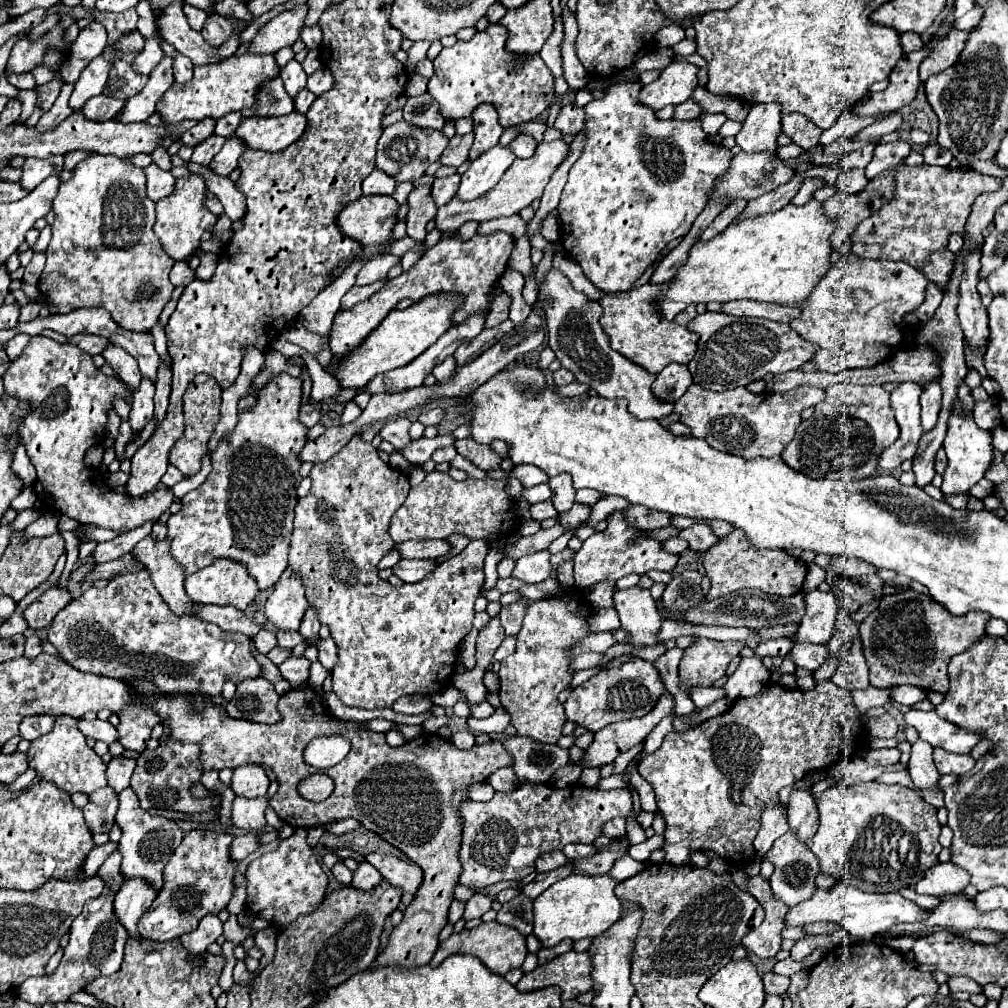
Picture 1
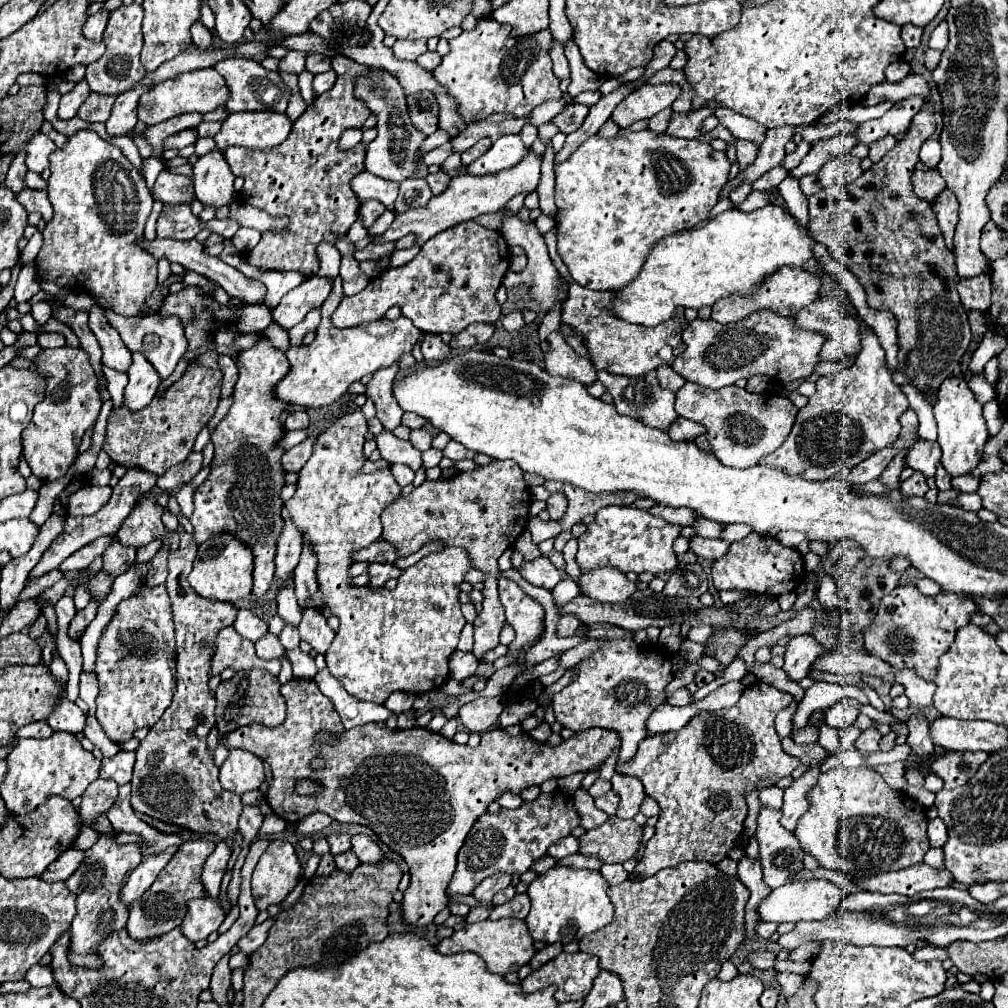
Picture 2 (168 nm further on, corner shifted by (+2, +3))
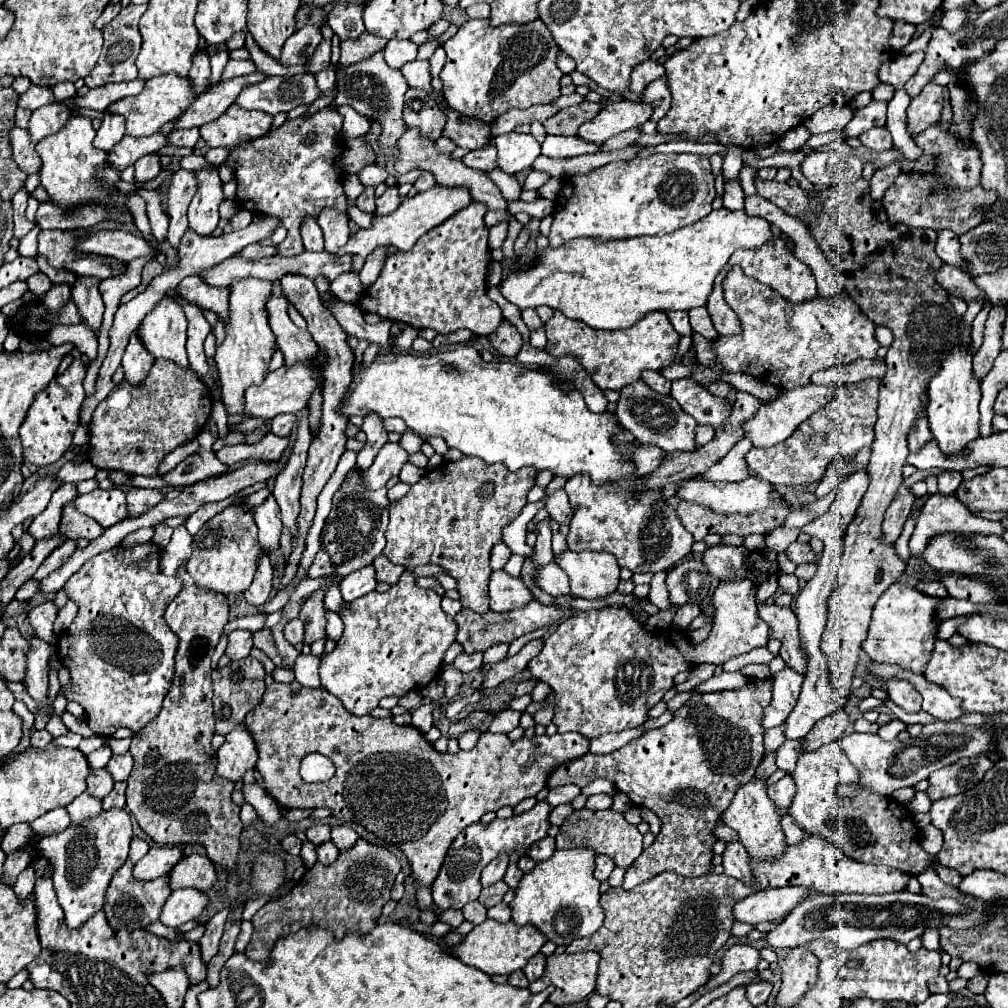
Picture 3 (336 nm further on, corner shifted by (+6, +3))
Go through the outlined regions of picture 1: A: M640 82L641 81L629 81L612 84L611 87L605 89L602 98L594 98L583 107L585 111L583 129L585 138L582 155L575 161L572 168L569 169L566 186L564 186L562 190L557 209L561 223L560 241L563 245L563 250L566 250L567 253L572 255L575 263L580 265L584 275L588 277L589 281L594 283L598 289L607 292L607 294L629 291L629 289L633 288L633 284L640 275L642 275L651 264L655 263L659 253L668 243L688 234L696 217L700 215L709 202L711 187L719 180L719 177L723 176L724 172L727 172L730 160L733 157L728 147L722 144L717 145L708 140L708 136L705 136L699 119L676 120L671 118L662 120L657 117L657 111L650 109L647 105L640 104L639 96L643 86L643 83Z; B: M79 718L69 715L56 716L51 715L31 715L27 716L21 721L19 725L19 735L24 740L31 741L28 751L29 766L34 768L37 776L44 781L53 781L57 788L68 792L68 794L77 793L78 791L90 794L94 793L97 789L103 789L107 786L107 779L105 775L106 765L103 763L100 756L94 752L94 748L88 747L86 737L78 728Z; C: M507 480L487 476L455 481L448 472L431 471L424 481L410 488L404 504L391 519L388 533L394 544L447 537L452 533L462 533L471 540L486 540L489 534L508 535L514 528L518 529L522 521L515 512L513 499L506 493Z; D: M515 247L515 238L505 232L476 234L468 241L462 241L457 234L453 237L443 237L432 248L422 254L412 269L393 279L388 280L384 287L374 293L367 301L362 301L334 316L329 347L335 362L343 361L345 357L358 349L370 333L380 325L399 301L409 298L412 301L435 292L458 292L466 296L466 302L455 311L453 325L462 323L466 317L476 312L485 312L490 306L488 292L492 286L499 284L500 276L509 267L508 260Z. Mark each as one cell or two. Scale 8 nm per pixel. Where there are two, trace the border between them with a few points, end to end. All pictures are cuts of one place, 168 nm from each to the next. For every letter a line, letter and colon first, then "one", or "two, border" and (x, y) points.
A: one
B: two, border (55, 718), (53, 726), (47, 732), (31, 741)
C: one
D: one

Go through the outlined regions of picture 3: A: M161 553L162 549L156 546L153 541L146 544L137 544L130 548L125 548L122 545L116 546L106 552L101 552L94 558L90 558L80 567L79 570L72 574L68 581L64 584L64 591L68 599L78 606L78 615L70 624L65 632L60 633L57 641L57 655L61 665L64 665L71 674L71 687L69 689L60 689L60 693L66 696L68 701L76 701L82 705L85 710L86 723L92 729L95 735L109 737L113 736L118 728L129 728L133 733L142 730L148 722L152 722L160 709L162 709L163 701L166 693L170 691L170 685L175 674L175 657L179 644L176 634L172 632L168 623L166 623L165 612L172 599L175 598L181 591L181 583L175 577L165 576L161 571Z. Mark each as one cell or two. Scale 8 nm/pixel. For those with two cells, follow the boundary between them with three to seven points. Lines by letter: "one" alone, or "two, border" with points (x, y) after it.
A: one

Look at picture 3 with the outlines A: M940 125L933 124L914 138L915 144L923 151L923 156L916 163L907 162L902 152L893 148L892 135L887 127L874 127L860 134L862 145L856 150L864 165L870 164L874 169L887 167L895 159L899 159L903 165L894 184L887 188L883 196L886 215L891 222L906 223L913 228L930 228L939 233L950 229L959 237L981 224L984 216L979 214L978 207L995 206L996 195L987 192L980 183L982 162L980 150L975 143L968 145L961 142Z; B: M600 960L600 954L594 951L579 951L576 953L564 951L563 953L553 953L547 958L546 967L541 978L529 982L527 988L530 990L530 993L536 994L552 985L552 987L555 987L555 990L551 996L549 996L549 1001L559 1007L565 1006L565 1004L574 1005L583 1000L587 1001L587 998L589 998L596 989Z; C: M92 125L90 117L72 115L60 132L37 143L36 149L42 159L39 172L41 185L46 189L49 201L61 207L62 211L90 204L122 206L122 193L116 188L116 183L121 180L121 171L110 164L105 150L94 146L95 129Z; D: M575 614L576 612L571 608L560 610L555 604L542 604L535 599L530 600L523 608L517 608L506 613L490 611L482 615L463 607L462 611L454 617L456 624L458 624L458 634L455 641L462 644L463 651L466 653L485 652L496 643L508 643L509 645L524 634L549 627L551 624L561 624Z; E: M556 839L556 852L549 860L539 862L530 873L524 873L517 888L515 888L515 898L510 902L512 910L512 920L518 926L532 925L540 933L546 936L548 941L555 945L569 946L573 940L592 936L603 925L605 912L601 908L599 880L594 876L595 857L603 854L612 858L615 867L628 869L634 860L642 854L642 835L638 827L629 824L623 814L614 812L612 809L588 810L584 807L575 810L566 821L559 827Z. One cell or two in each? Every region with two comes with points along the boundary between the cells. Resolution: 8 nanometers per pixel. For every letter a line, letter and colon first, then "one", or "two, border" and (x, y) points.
A: two, border (862, 145), (872, 152), (881, 152), (892, 148)
B: one
C: one
D: one
E: two, border (557, 849), (570, 849), (581, 846), (589, 847), (597, 854)

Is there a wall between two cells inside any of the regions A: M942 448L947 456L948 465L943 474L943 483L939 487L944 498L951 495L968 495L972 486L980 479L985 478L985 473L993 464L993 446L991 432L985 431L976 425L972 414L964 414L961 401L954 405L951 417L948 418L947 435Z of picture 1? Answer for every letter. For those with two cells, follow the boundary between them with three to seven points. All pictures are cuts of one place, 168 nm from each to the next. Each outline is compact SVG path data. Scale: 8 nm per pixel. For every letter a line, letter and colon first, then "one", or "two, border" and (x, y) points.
A: one

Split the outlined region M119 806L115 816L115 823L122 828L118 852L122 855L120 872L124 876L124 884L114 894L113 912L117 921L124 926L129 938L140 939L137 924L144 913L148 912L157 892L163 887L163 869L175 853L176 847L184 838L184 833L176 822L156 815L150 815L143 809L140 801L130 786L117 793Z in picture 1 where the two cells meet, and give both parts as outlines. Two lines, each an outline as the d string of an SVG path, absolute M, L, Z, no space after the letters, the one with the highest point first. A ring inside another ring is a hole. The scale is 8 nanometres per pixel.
M130 786L117 793L119 806L115 816L115 823L122 828L118 852L122 855L120 872L125 879L142 879L150 884L157 892L163 887L163 869L175 853L176 847L184 838L184 833L176 822L156 815L150 815L143 809L140 801Z
M125 879L114 894L113 912L129 938L141 938L137 929L138 921L148 912L156 896L157 891L142 879Z

